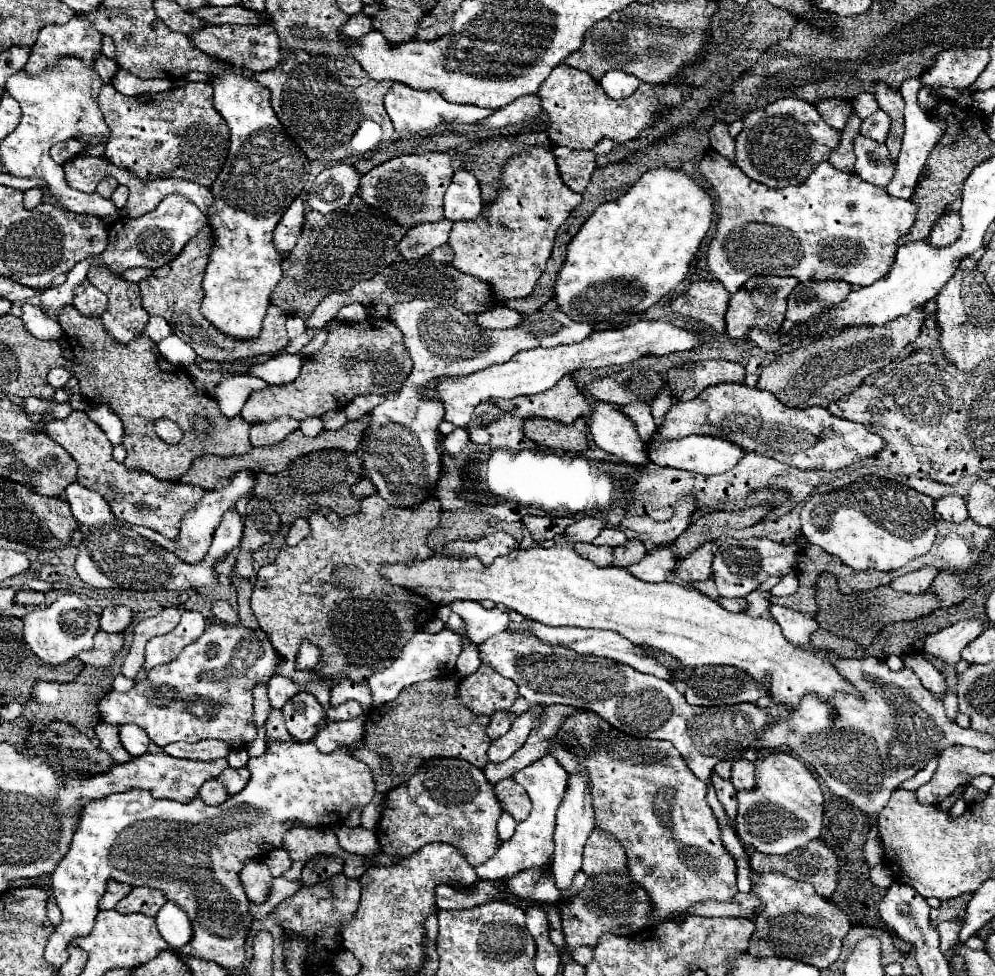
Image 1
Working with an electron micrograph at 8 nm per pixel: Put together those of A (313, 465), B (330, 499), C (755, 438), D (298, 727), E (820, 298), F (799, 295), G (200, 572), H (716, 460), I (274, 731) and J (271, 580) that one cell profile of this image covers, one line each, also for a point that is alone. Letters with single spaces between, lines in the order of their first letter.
A B
C
D
E F
G
H
I
J

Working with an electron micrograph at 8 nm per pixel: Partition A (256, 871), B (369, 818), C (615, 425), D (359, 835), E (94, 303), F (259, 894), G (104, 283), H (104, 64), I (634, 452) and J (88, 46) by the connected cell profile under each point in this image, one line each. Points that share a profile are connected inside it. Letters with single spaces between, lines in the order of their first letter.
A F
B
C I
D
E
G
H
J

